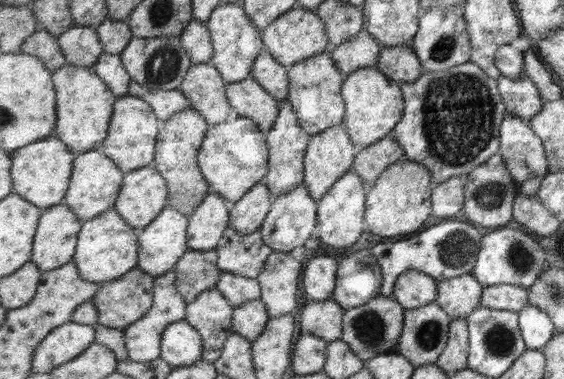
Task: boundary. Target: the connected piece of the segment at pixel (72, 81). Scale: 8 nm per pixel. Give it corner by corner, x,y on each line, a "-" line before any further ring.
67,64
53,73
53,81
57,88
58,121
52,136
61,139
76,155
94,151
96,143
103,143
109,134
118,97
91,68

